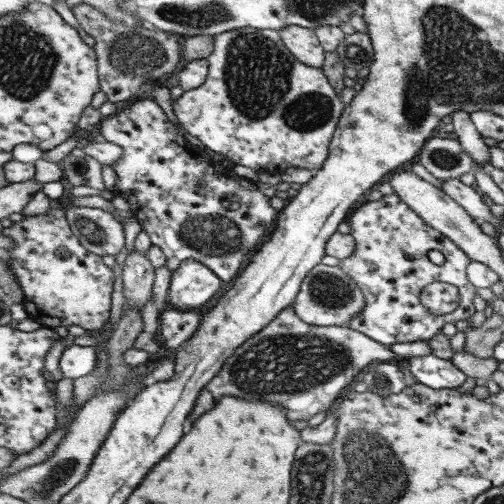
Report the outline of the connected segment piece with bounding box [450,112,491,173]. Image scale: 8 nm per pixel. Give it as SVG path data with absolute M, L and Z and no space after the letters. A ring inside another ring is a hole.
M453 112L451 115L451 135L459 141L462 149L470 156L473 166L482 165L484 172L491 166L488 164L488 147L481 141L480 134L474 127L469 114Z

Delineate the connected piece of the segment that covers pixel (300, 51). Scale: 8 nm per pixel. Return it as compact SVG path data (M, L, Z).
M292 25L280 31L284 44L301 61L301 64L322 68L325 50L313 29Z

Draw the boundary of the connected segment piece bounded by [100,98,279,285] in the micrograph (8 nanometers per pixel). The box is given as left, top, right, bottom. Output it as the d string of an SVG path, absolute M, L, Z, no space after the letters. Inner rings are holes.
M143 98L141 101L138 101L137 104L133 104L133 108L127 108L127 110L123 110L118 114L114 113L112 116L106 117L104 121L100 123L100 126L100 134L107 142L114 142L124 148L124 155L111 166L117 176L114 192L126 198L132 204L132 214L138 219L141 228L147 232L152 244L164 250L166 254L166 265L172 272L175 272L181 266L181 263L193 259L201 261L205 266L213 269L213 272L216 272L217 276L219 276L221 280L224 280L226 285L235 282L236 278L239 277L239 272L241 272L241 266L243 266L243 264L247 266L251 262L253 256L260 251L260 248L263 247L265 242L269 242L269 238L273 236L273 232L276 230L279 211L271 206L269 196L260 191L258 187L259 183L251 182L251 180L247 180L247 178L237 176L232 168L227 168L225 165L215 162L206 152L200 151L192 146L178 131L175 124L169 121L169 118L167 118L165 112L163 112L163 108L161 108L153 98Z

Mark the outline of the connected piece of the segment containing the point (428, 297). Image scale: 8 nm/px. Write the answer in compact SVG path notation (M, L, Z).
M447 283L425 285L420 292L420 302L433 314L447 314L458 307L460 296L457 289Z

